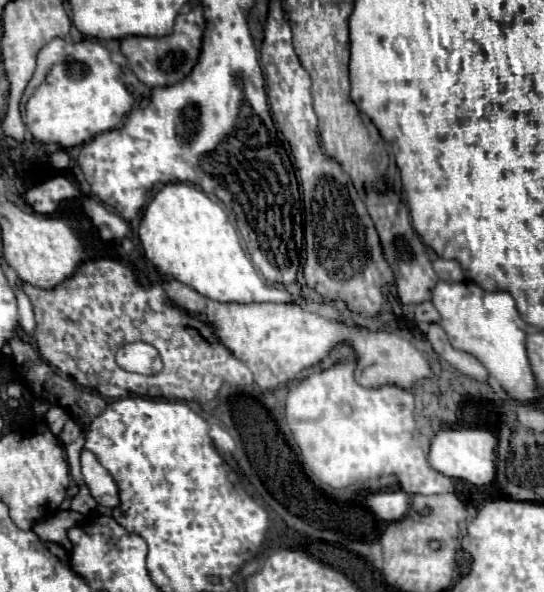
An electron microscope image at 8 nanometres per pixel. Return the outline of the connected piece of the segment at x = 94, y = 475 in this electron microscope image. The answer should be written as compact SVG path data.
M85 450L81 454L81 474L83 474L83 480L89 486L89 492L95 498L97 504L101 504L105 508L115 508L119 504L119 494L117 494L115 480L97 462L93 452L89 452L89 450Z

